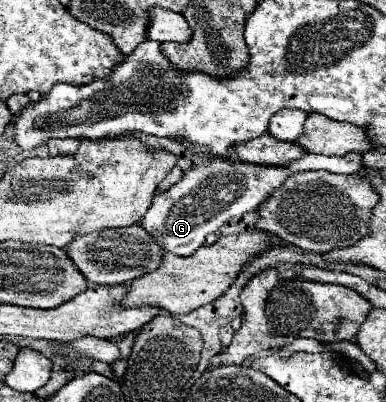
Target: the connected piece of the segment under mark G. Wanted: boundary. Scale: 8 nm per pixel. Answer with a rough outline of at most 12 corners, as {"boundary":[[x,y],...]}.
{"boundary":[[308,154],[290,168],[238,158],[194,166],[156,194],[140,226],[192,256],[292,174],[354,174],[360,154]]}

